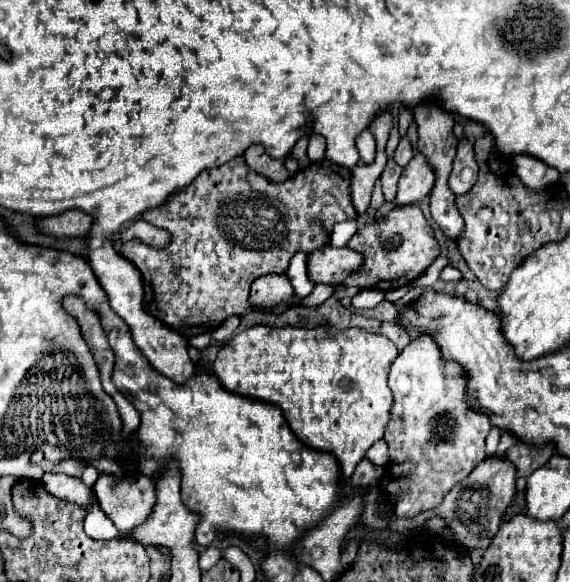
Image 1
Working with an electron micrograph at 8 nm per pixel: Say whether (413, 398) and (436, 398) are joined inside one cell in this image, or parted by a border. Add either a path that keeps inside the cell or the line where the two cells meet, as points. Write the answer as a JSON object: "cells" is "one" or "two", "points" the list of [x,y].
{"cells":"one","points":[[419,393]]}

